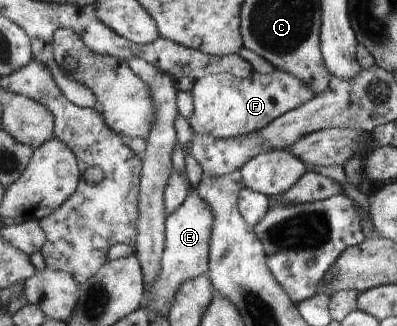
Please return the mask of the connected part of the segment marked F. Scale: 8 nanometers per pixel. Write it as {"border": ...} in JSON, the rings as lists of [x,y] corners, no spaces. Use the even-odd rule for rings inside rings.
{"border":[[[276,69],[273,73],[261,75],[253,72],[251,77],[241,79],[231,74],[213,74],[194,82],[192,89],[194,99],[194,113],[187,121],[193,132],[197,135],[211,135],[217,139],[231,139],[251,135],[261,131],[264,127],[271,125],[282,115],[301,107],[304,103],[311,101],[315,93],[311,87],[307,87],[303,81],[299,81],[295,75]]]}

